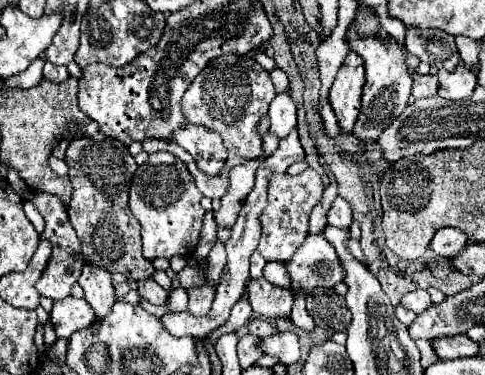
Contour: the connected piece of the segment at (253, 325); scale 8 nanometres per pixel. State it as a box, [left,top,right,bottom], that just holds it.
[250,319,278,337]

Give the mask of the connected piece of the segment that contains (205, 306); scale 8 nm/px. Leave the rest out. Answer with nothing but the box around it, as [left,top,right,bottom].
[186,281,214,315]

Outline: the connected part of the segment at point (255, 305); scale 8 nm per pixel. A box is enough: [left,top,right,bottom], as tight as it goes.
[246,277,294,319]

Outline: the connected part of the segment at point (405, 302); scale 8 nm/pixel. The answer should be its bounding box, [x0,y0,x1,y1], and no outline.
[402,289,432,313]

